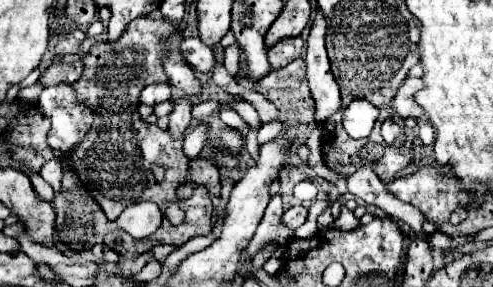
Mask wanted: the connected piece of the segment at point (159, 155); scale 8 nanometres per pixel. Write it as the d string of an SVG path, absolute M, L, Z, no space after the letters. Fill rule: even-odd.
M165 18L133 20L119 40L97 42L93 50L87 56L83 56L85 74L81 76L79 82L73 84L81 102L85 102L93 110L95 124L89 136L85 138L85 142L81 142L73 150L71 166L79 176L79 180L85 184L85 188L89 190L89 194L105 210L107 218L117 220L119 214L129 204L143 202L143 200L151 200L159 208L163 208L167 202L175 202L185 212L185 220L179 226L173 226L169 220L163 220L163 224L153 234L153 242L149 244L139 242L129 234L121 234L123 238L121 244L115 244L113 240L105 240L107 248L127 258L135 258L143 252L149 252L157 244L183 246L195 236L209 234L213 228L211 226L213 204L205 186L197 186L189 200L177 200L175 196L175 190L179 184L185 182L187 168L189 168L189 160L181 150L183 140L173 140L173 136L169 136L169 132L161 130L157 124L143 122L143 118L137 112L141 90L155 82L167 82L163 64L169 56L169 50L161 44L161 40L169 38L177 30L179 30L179 24L169 22ZM157 162L163 164L167 170L167 176L161 184L155 182L151 174L151 164L157 164Z

